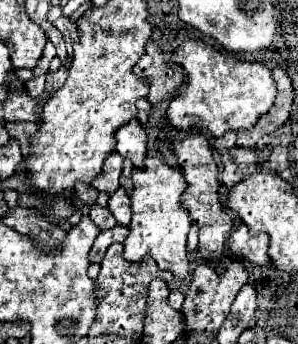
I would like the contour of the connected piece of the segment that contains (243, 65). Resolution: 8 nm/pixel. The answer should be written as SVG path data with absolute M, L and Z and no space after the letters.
M188 41L174 51L174 63L182 65L188 83L168 105L168 119L176 131L208 131L222 137L226 131L252 129L260 115L268 113L276 97L276 85L268 67L256 61L238 61L202 41Z

